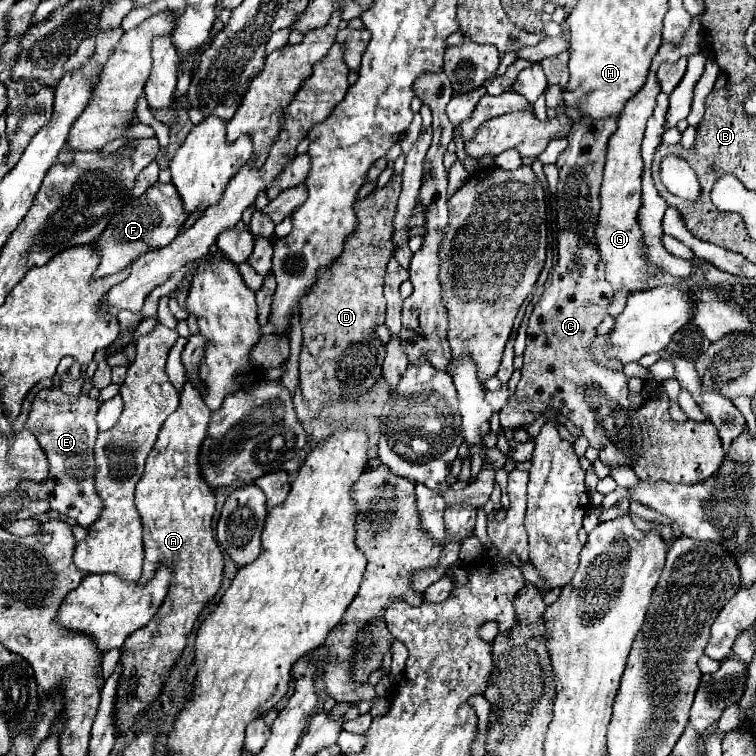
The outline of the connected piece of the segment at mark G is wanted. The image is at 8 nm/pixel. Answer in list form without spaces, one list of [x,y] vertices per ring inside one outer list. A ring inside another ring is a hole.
[[[701,15],[693,17],[691,27],[687,29],[683,41],[679,45],[675,43],[661,43],[657,49],[651,71],[647,77],[647,85],[643,85],[641,93],[625,105],[621,117],[617,119],[617,131],[611,135],[609,145],[607,145],[607,165],[605,165],[605,175],[603,175],[603,187],[601,187],[601,213],[599,213],[599,225],[597,225],[597,241],[599,241],[599,253],[601,259],[605,261],[605,279],[611,283],[613,293],[627,293],[633,295],[637,291],[653,289],[659,285],[677,285],[689,277],[673,277],[665,273],[659,265],[653,265],[645,257],[643,249],[643,233],[639,229],[637,213],[641,207],[641,173],[643,173],[643,159],[641,159],[641,141],[645,133],[645,123],[653,115],[657,95],[661,93],[661,85],[657,81],[657,69],[665,61],[679,61],[679,57],[689,57],[701,51],[701,35],[703,35],[703,25]]]

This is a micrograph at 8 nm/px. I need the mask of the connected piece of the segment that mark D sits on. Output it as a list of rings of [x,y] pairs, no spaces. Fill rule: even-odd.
[[[393,175],[385,187],[357,201],[357,231],[345,241],[345,251],[337,263],[321,271],[317,285],[301,299],[303,345],[299,373],[301,393],[309,405],[309,417],[313,419],[333,401],[355,401],[381,377],[385,347],[379,337],[371,333],[385,323],[383,275],[393,253],[393,217],[397,213],[399,193],[401,175]]]

